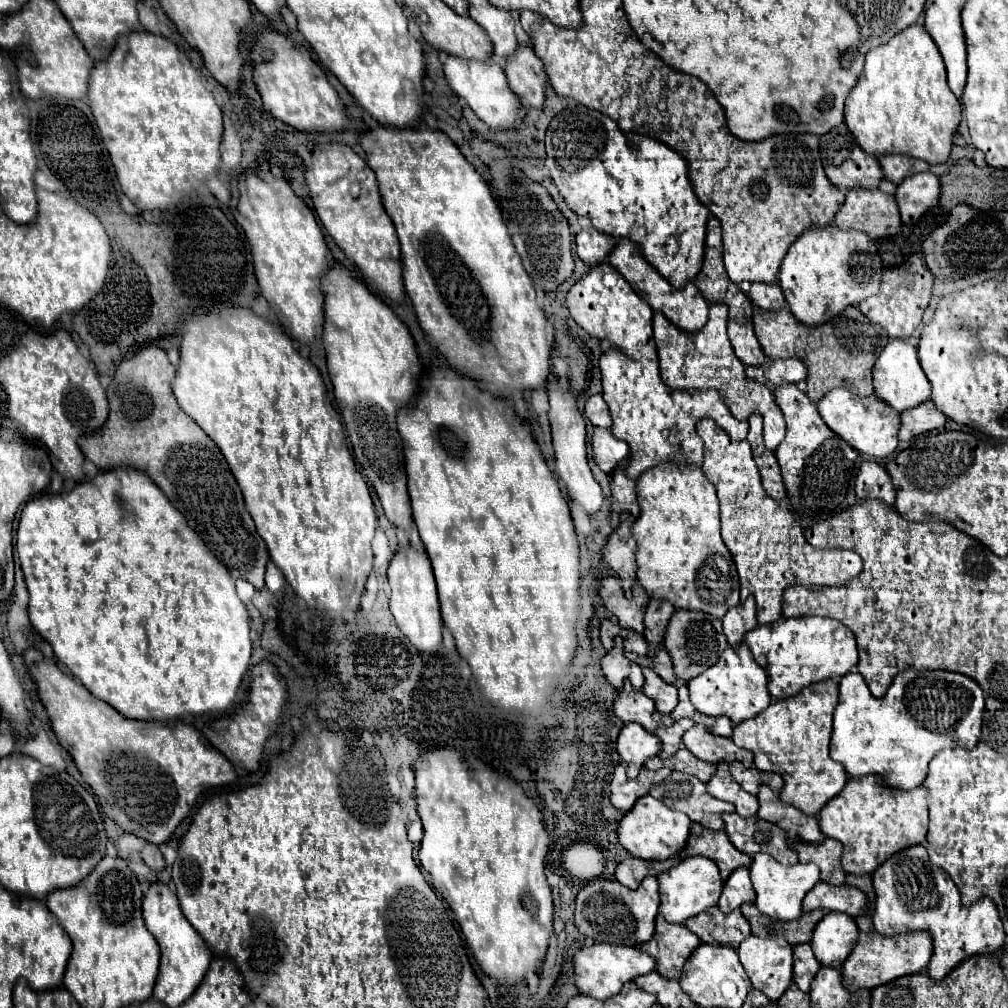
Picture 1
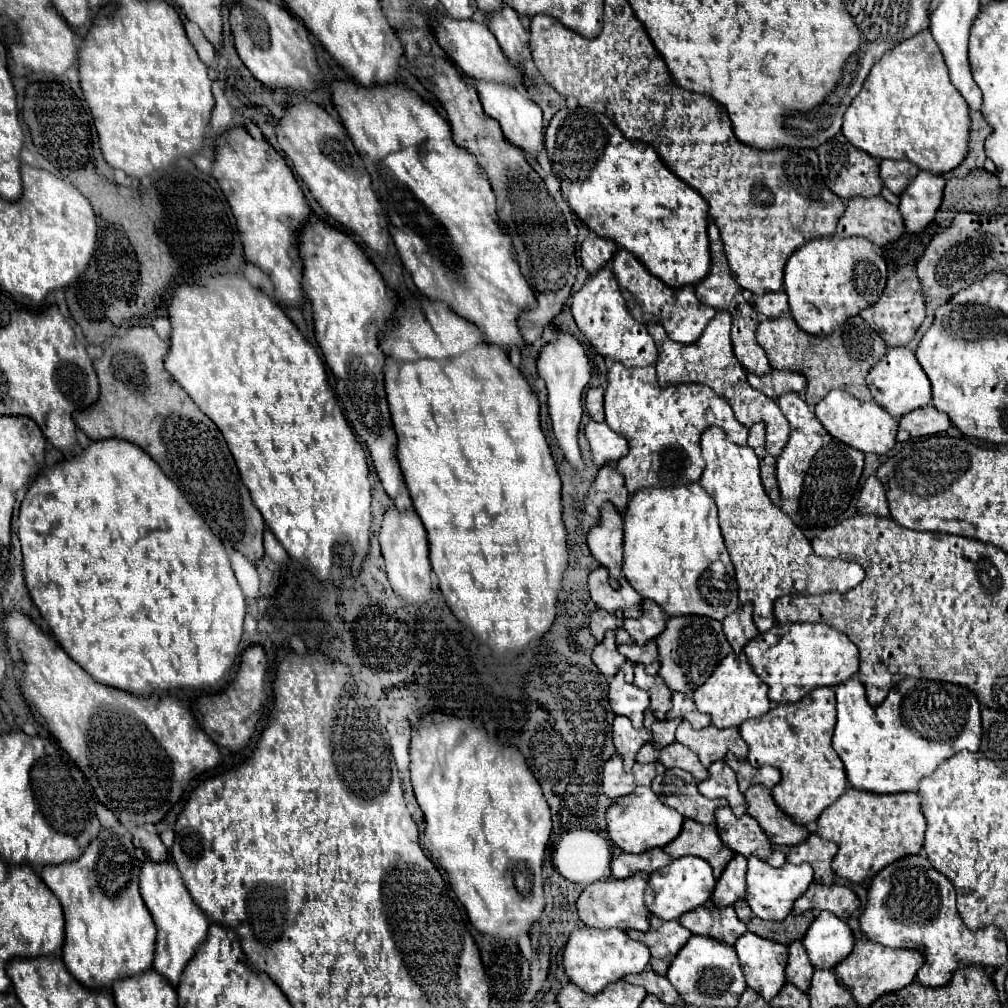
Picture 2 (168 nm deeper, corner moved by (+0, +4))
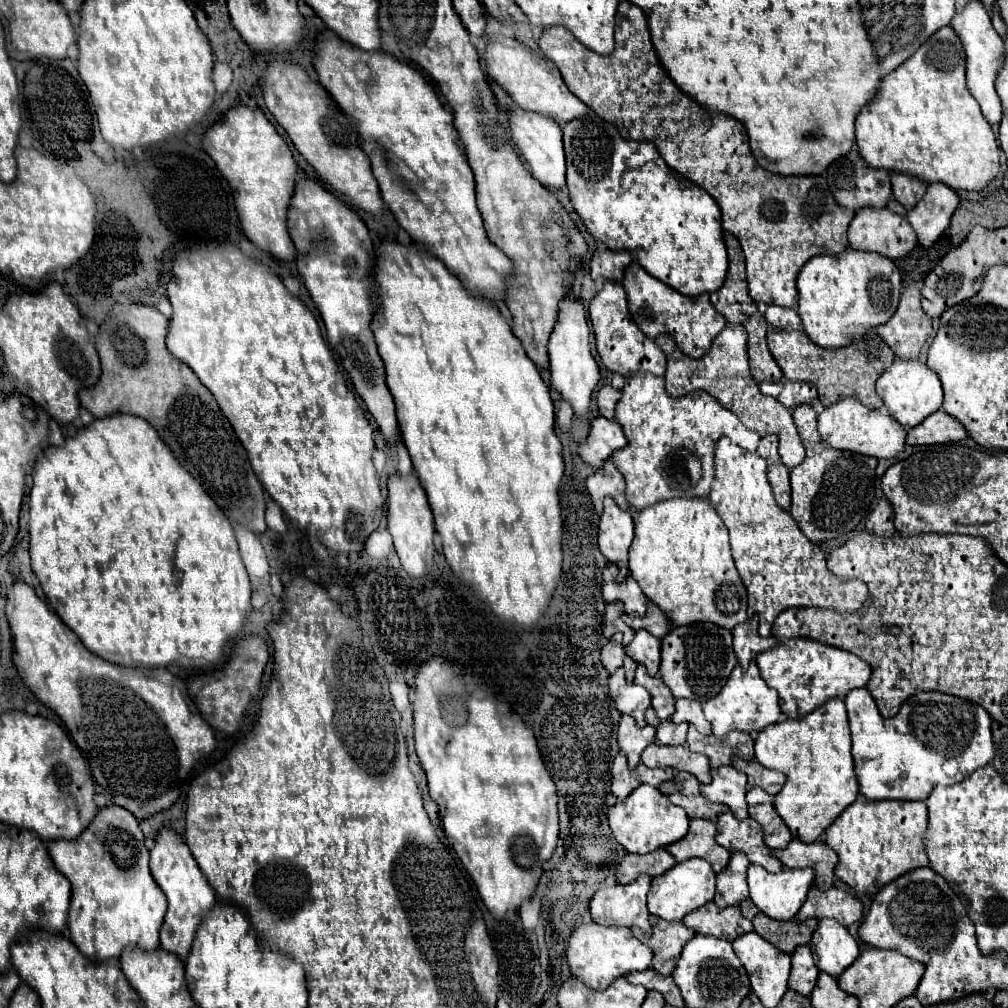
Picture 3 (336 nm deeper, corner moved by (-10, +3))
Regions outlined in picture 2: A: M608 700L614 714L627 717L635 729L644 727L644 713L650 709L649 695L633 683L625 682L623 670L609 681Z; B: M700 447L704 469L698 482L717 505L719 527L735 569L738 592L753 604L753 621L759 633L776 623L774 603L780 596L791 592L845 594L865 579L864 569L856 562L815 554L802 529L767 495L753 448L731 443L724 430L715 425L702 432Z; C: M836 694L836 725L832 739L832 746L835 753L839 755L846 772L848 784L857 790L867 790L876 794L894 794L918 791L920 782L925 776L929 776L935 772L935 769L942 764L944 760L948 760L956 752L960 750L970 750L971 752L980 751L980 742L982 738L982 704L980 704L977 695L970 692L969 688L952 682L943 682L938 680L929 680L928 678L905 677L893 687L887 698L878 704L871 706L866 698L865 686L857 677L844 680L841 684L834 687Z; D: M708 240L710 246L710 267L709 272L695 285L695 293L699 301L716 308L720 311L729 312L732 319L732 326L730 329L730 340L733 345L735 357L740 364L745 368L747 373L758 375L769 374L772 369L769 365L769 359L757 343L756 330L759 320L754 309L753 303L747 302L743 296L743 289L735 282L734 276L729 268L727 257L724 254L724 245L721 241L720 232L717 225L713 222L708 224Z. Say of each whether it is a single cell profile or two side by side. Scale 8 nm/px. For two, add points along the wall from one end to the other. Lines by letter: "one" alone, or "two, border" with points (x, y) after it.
A: one
B: one
C: one
D: one

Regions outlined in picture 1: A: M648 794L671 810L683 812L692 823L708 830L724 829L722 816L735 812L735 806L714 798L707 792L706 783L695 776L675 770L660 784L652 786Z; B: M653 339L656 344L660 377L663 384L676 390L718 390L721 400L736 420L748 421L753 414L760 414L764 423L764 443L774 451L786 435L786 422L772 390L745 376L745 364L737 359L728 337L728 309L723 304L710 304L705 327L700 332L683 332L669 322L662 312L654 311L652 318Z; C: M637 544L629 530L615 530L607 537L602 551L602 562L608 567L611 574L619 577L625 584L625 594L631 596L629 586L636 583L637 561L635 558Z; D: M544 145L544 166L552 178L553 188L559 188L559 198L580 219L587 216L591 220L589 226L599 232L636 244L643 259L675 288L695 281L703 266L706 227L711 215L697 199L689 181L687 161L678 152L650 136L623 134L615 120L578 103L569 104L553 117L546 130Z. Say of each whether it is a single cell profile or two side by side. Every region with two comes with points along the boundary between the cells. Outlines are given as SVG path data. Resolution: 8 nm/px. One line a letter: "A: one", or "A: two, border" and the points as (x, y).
A: one
B: one
C: one
D: one

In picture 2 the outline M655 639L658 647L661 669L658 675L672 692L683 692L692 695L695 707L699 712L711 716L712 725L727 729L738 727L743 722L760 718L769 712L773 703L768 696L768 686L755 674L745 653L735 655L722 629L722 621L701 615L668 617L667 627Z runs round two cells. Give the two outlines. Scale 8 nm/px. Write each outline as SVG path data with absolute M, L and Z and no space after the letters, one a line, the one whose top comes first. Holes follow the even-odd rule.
M701 615L668 617L667 627L655 639L658 647L661 669L658 675L672 692L683 692L692 695L699 685L706 682L715 668L732 651L722 621Z
M733 651L719 663L706 682L692 692L695 707L699 712L711 716L712 725L727 729L738 727L743 722L760 718L769 712L773 703L768 696L768 686L755 674L745 653L735 655Z

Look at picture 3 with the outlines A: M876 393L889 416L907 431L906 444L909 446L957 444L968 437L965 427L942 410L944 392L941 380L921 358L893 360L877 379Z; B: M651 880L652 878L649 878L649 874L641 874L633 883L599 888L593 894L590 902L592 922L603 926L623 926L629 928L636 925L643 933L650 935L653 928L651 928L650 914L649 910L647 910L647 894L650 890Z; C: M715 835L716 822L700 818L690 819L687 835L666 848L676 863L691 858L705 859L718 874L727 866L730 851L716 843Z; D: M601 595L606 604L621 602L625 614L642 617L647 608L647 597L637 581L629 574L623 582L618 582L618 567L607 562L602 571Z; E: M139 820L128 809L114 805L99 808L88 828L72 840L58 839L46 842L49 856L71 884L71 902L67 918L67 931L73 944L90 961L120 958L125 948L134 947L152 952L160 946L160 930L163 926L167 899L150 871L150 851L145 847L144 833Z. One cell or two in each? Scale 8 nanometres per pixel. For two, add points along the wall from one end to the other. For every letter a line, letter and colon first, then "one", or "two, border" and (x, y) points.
A: two, border (941, 409), (935, 410), (907, 431)
B: one
C: one
D: one
E: one

